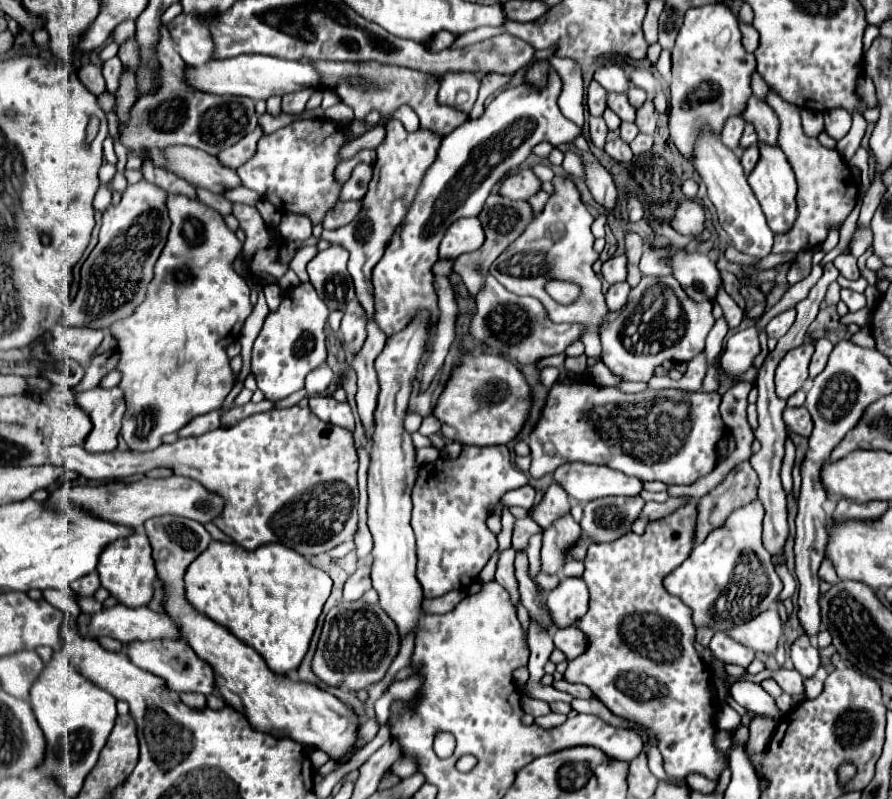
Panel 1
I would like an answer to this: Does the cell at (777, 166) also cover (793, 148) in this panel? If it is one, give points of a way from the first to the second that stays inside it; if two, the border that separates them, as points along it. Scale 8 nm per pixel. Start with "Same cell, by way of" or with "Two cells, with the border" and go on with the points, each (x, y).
Two cells, with the border (774, 236), (783, 234), (791, 229), (798, 215), (796, 203), (798, 185), (796, 177), (787, 156), (778, 146)

